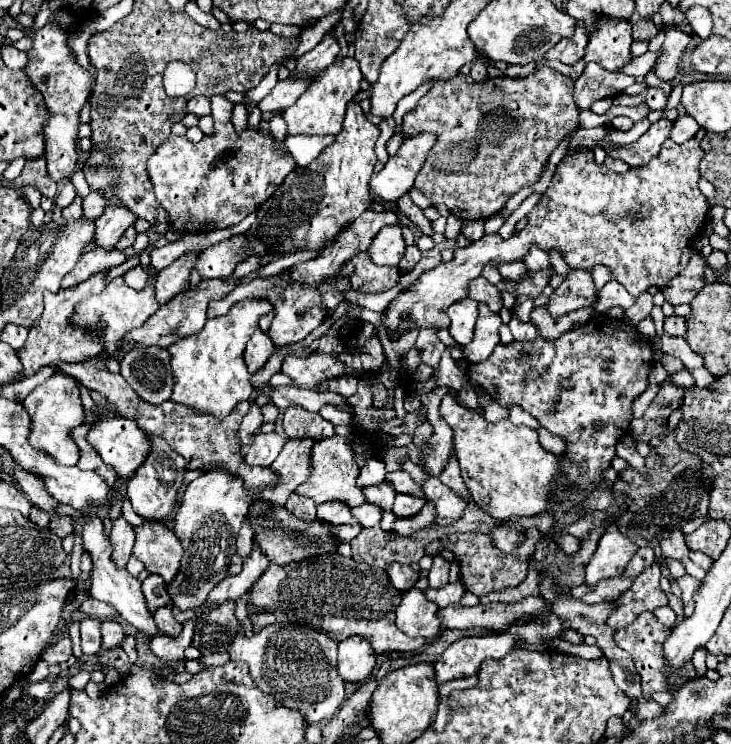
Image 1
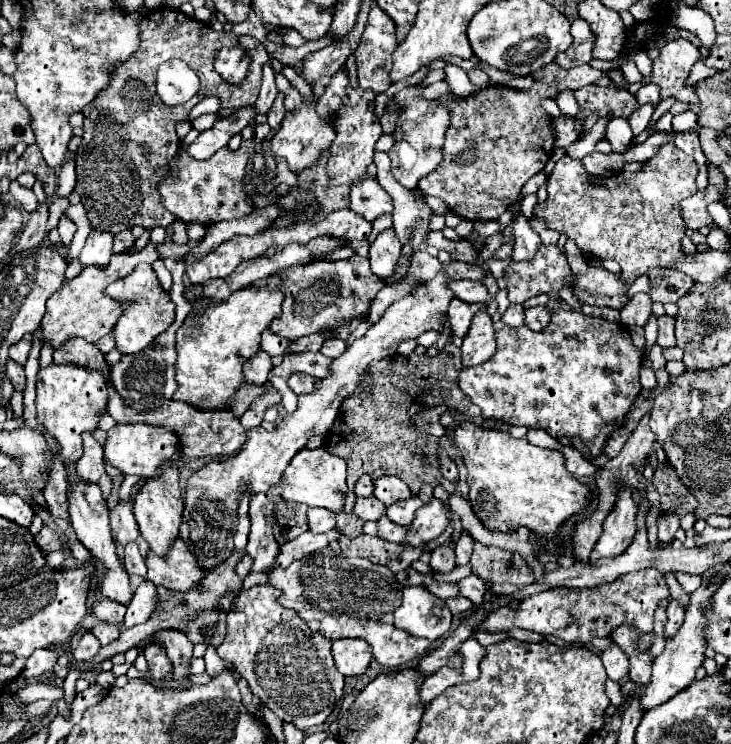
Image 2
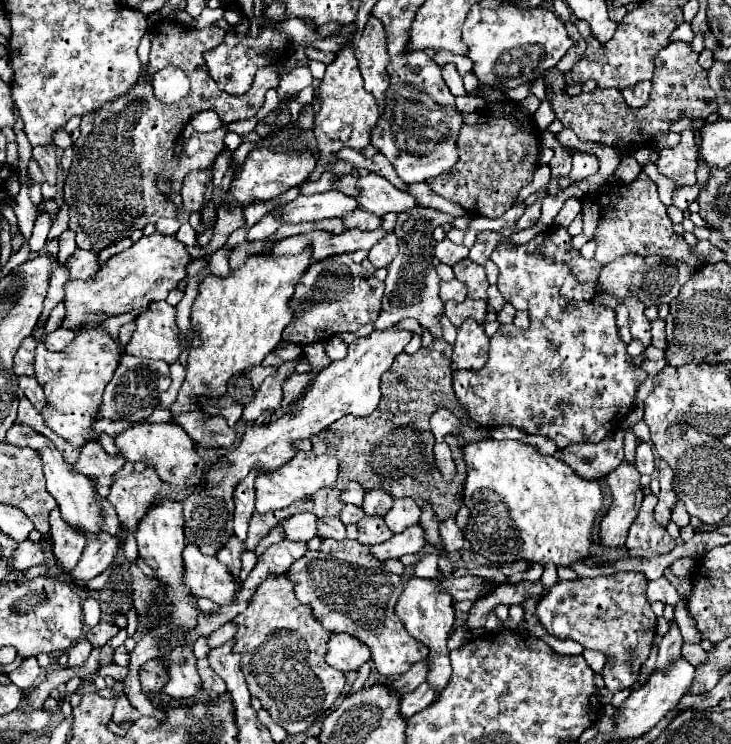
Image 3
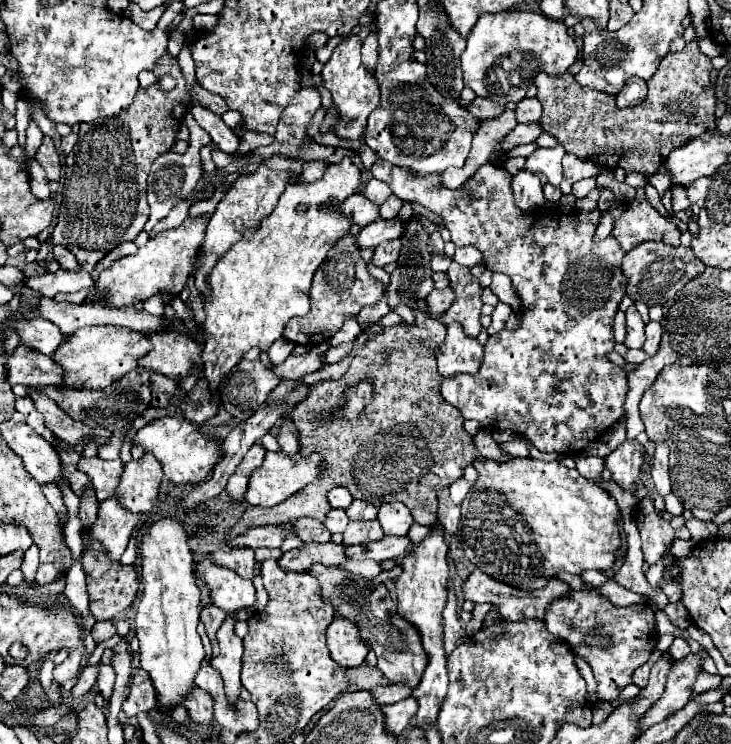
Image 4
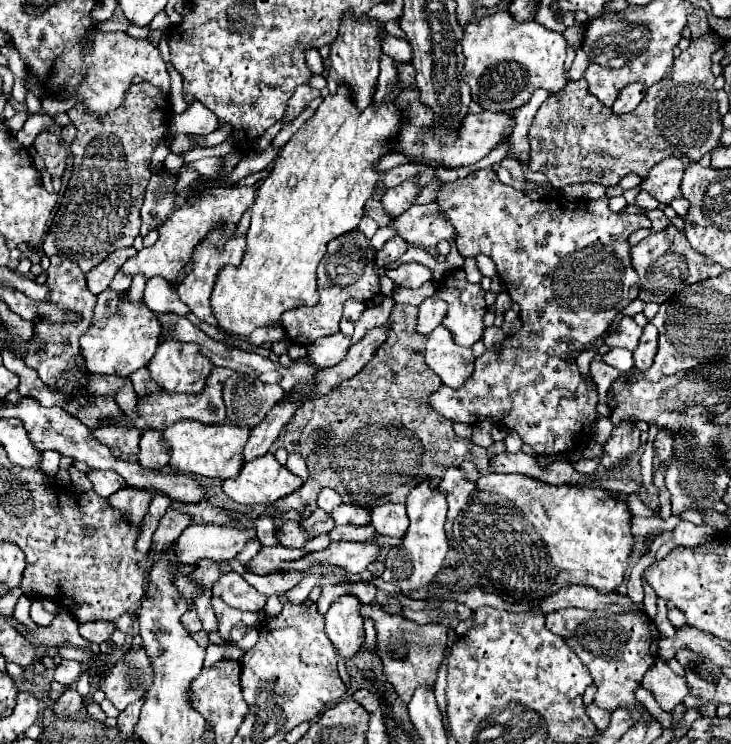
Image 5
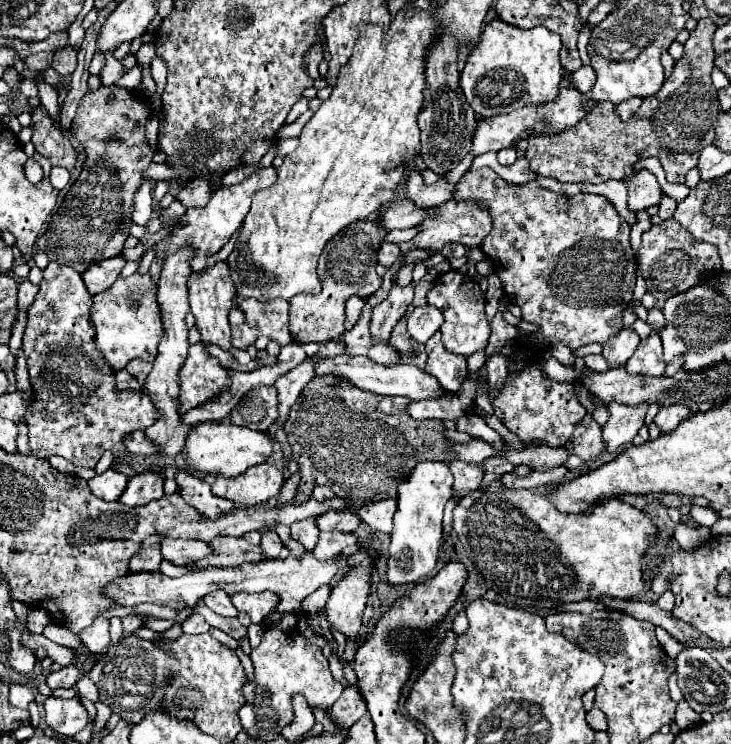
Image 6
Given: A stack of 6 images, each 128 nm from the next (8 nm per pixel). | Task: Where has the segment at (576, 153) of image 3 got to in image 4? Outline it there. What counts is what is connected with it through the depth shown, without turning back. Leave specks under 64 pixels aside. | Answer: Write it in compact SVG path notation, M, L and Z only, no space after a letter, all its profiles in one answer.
M536 148L528 158L526 158L526 168L530 172L542 172L552 186L560 186L562 180L562 170L560 170L560 150L546 150Z

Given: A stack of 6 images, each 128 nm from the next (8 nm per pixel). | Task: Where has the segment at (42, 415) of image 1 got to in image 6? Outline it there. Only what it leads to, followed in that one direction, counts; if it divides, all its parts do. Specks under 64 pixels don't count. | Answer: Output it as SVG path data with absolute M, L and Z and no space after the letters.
M150 274L118 278L112 288L94 296L90 316L96 328L96 346L104 352L114 372L122 370L134 358L154 362L164 326L160 320L160 306L156 302L156 284Z

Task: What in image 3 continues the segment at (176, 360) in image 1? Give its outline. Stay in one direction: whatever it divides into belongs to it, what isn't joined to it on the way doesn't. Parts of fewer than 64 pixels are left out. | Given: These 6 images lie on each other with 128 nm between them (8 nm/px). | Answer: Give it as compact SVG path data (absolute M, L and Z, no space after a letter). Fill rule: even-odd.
M268 242L260 252L250 254L250 258L238 270L230 270L226 278L210 276L198 286L200 294L192 304L192 330L200 332L202 346L188 350L186 380L176 402L170 406L170 416L198 410L198 396L226 394L226 382L234 372L260 364L282 340L280 334L294 316L290 308L294 288L312 264L312 252L306 248L298 256L272 256L272 244L274 242ZM256 304L262 304L262 312Z

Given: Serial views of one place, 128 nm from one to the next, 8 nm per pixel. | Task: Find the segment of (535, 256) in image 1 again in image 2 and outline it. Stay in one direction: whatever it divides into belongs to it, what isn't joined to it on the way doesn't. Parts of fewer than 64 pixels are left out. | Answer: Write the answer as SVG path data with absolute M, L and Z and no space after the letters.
M520 212L514 222L512 222L512 234L514 234L514 260L530 260L534 258L538 246L540 246L540 236L530 228L528 218Z

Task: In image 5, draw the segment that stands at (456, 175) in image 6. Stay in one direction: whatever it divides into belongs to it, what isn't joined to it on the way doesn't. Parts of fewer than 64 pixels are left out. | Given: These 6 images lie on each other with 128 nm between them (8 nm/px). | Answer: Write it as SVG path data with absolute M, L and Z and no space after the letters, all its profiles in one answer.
M435 180L434 182L423 187L421 189L420 196L416 198L416 202L418 202L418 205L434 202L439 195L440 187L441 182L439 180Z

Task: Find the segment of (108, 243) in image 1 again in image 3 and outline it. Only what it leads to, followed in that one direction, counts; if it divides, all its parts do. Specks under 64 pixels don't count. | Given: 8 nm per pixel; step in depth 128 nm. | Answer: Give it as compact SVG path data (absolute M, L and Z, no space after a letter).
M76 250L72 258L68 258L68 268L70 268L70 278L72 280L88 280L92 274L98 272L98 256L92 250Z

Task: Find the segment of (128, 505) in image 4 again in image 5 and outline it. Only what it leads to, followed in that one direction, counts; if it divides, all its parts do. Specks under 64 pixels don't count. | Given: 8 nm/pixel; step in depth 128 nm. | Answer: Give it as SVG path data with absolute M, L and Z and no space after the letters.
M148 430L142 434L140 438L140 466L144 468L152 468L152 470L162 470L164 466L168 466L168 444L164 444L164 440L160 440L160 432L156 430Z

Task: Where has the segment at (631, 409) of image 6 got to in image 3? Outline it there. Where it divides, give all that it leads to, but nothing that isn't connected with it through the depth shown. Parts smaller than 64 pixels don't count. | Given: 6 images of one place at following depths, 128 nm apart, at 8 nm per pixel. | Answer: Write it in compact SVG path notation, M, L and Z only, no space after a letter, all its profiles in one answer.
M622 460L622 464L606 474L606 482L612 490L612 506L600 522L600 544L606 548L618 548L624 544L626 534L642 504L640 472L634 464Z

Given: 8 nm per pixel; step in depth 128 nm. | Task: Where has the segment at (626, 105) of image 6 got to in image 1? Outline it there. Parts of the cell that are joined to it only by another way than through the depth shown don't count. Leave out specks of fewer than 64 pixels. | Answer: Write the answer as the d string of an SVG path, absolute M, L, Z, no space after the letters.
M648 88L646 90L646 104L652 110L664 110L666 108L666 96L664 96L662 88Z

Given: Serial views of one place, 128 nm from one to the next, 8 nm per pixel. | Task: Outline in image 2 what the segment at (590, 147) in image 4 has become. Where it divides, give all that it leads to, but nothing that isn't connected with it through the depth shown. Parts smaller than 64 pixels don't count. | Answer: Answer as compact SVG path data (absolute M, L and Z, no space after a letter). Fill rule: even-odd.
M684 38L672 40L662 46L660 58L653 61L653 71L649 83L660 87L660 98L686 100L690 104L698 104L694 86L686 86L686 78L700 58L700 52L694 44ZM588 84L580 90L576 90L574 98L578 104L584 104L584 108L588 108L588 112L584 112L584 114L589 117L585 121L585 129L582 128L580 139L592 129L599 118L604 118L604 116L630 118L630 114L636 110L634 96L630 96L628 90L616 88L614 84L610 84L606 88Z

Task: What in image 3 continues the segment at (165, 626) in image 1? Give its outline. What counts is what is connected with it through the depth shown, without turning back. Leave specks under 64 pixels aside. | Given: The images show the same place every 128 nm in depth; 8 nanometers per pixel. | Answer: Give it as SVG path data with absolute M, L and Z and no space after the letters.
M178 646L172 652L174 662L170 662L168 684L162 692L176 700L192 700L200 692L200 676L196 672L196 658L192 654L192 646Z

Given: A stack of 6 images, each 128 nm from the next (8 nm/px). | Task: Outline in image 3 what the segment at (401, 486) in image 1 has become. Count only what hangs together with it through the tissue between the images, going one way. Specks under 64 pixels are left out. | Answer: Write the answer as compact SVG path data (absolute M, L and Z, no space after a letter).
M382 490L366 492L364 502L362 502L362 510L368 516L384 516L390 506L392 506L392 496L386 494L386 492L382 492Z

